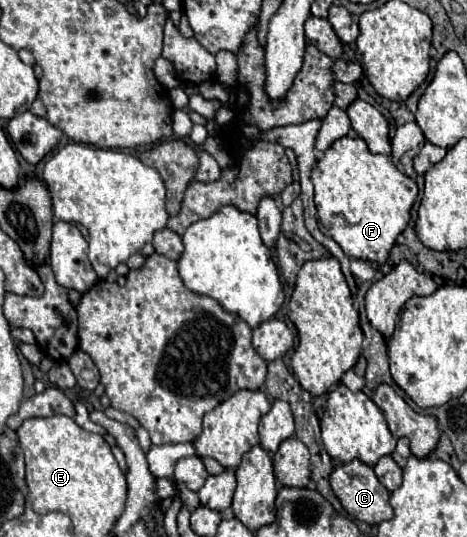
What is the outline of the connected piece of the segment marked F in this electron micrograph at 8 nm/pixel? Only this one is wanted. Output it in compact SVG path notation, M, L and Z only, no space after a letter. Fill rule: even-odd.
M361 137L337 139L317 161L311 181L315 185L321 233L331 237L347 257L385 263L397 235L409 223L411 207L417 199L417 183L401 173L391 157L373 155Z

